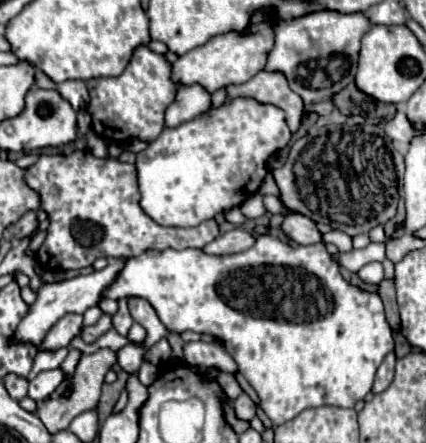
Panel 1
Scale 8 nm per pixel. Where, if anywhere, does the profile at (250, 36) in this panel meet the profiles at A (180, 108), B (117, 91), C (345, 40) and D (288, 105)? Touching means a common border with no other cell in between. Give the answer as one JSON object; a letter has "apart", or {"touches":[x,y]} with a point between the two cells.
{"A":{"touches":[199,84]},"B":{"touches":[173,77]},"C":{"touches":[273,46]},"D":{"touches":[246,80]}}

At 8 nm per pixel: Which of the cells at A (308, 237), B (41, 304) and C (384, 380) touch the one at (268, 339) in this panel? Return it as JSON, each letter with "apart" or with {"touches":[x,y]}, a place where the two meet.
{"A":{"touches":[299,244]},"B":{"touches":[114,280]},"C":{"touches":[377,369]}}

